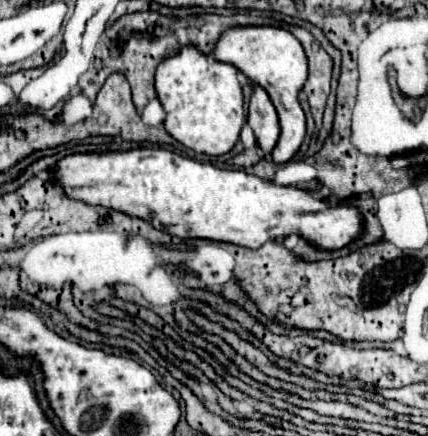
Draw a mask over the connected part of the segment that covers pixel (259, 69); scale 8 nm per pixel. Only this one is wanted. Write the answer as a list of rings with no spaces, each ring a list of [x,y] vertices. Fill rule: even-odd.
[[[249,26],[249,28],[229,28],[225,36],[221,36],[221,44],[215,48],[215,58],[227,64],[233,64],[237,70],[245,72],[245,76],[269,94],[281,124],[281,136],[273,150],[273,162],[283,164],[293,158],[305,138],[305,114],[299,104],[299,92],[307,82],[307,56],[303,52],[301,42],[283,28],[271,26]]]

